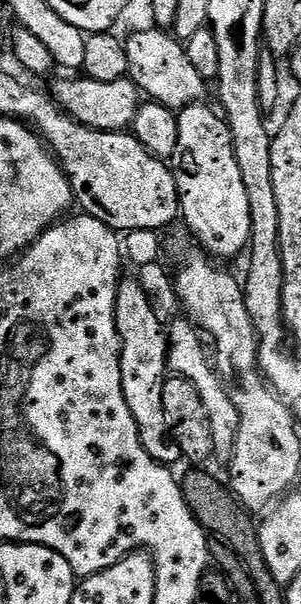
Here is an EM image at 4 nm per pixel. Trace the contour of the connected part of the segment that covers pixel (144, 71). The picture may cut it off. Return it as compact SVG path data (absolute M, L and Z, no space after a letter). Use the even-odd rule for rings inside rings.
M168 30L137 31L130 39L124 40L129 62L128 78L133 80L137 90L144 93L152 102L170 107L179 112L192 103L202 102L206 97L207 81L191 65L191 57L187 57L185 44L174 37Z

